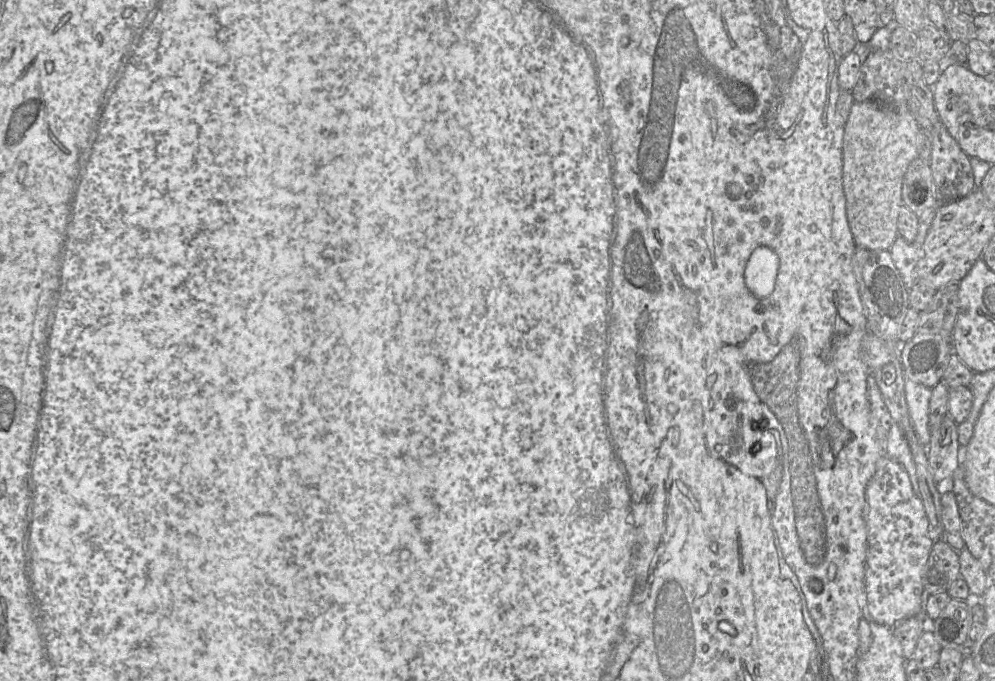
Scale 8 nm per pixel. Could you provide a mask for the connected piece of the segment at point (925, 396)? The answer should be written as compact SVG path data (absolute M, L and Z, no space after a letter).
M907 376L904 383L905 398L909 415L921 443L928 446L931 430L928 425L929 402L931 388L919 384Z

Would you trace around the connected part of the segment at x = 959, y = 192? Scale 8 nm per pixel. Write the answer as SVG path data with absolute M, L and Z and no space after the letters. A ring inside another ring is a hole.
M940 121L930 131L932 170L937 205L944 205L968 196L977 187L970 157Z

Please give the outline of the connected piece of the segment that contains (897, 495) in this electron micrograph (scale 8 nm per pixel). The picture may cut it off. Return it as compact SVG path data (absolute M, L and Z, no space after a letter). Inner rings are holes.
M888 455L878 461L876 471L866 486L864 520L867 532L864 589L868 614L873 621L893 627L901 620L924 612L927 594L924 591L923 573L934 541L922 499L915 494L906 470Z

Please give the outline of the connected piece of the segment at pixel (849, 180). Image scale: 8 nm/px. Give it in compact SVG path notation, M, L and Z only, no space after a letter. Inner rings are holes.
M876 100L854 101L843 137L843 190L847 219L857 246L889 250L898 236L902 183L909 164L919 156L923 130L908 108L894 109Z

